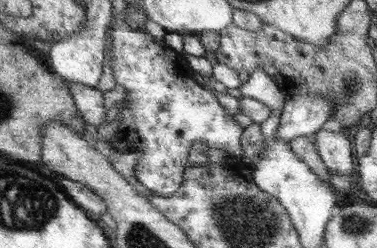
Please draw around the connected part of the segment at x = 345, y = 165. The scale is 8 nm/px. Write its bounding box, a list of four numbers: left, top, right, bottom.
[311,128,354,177]

